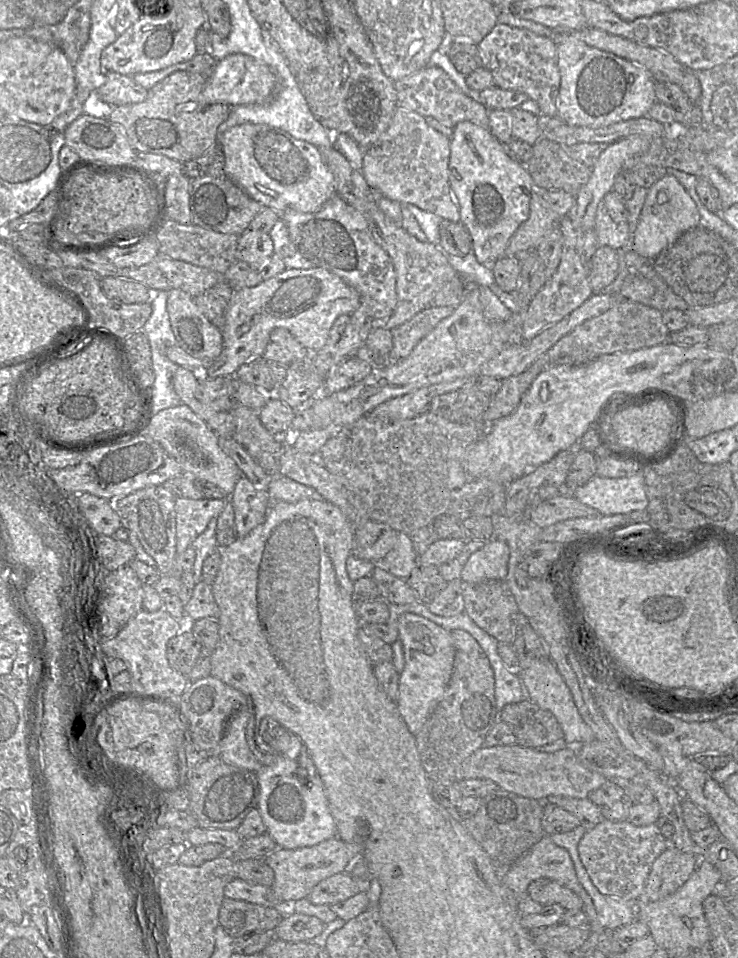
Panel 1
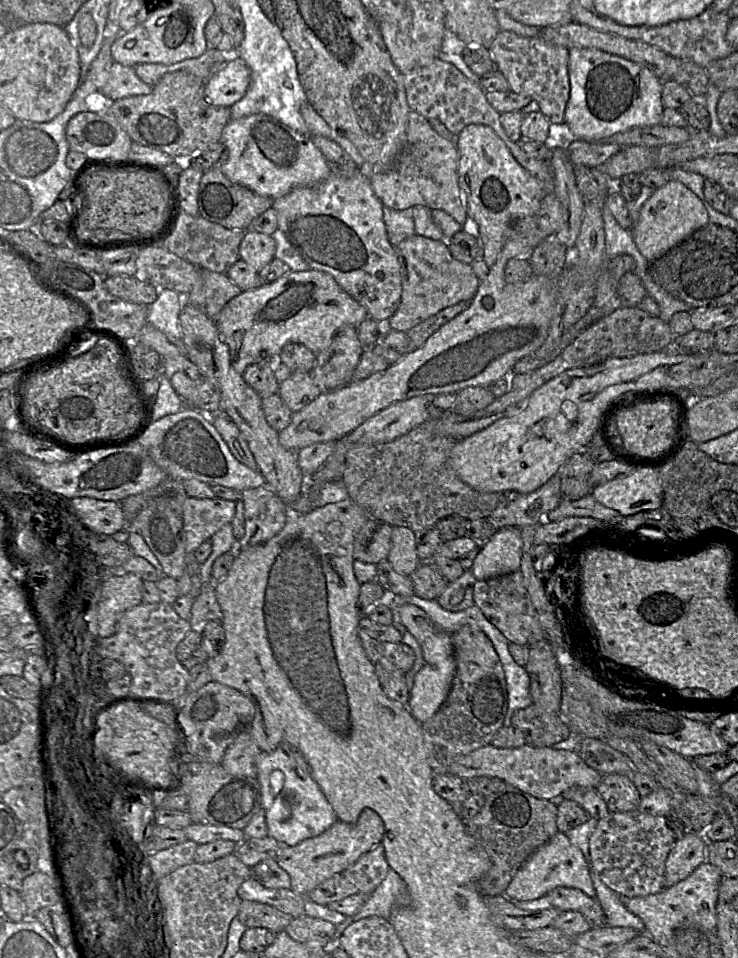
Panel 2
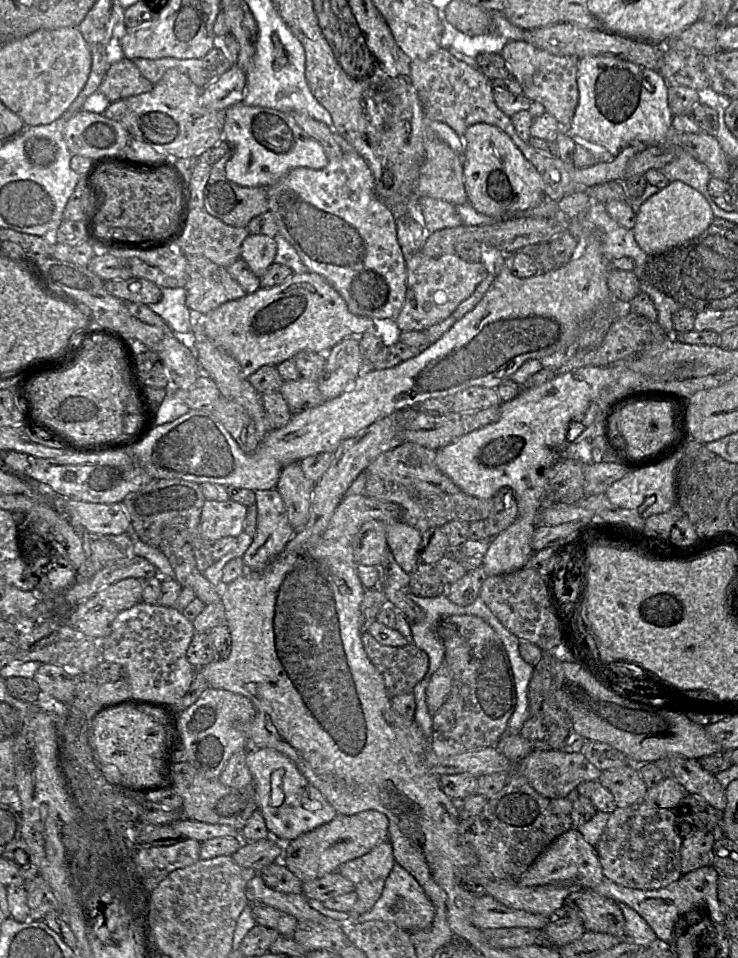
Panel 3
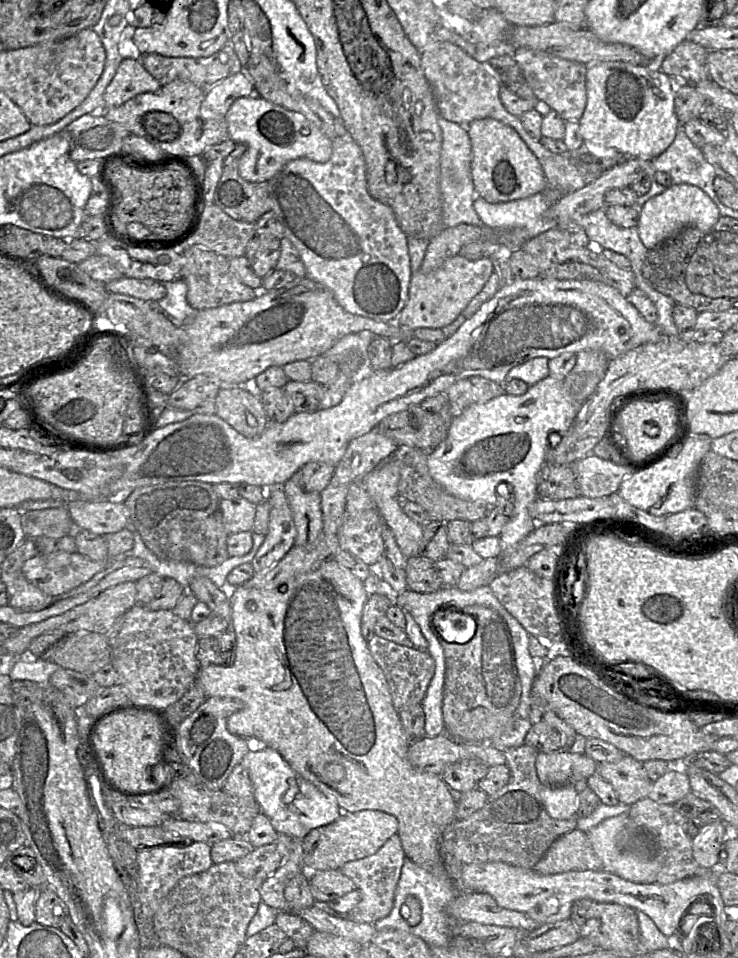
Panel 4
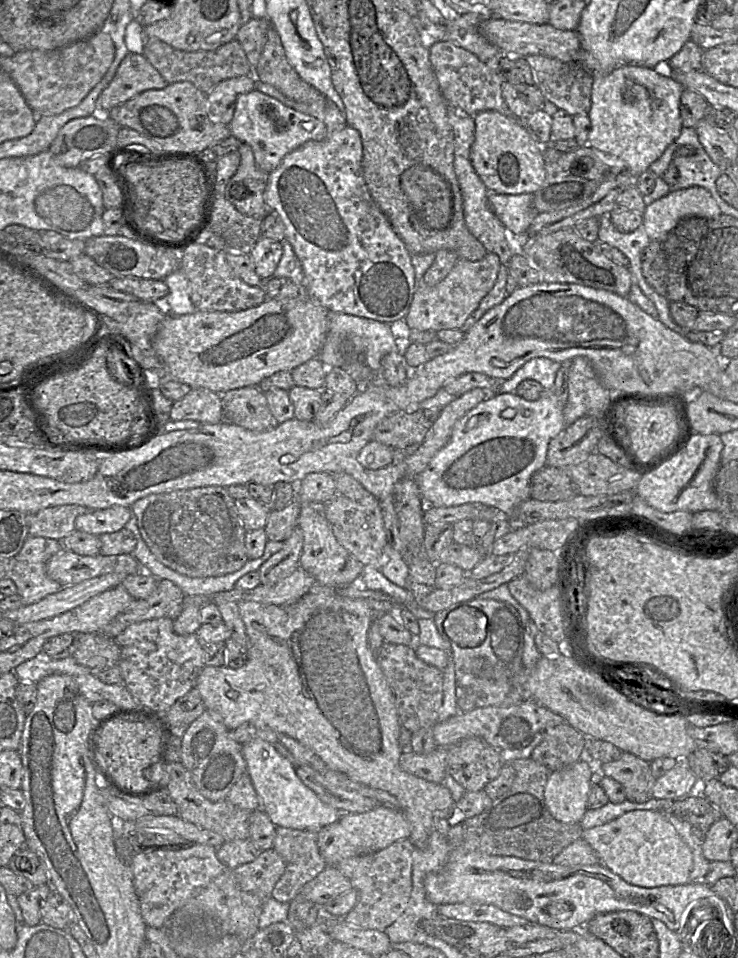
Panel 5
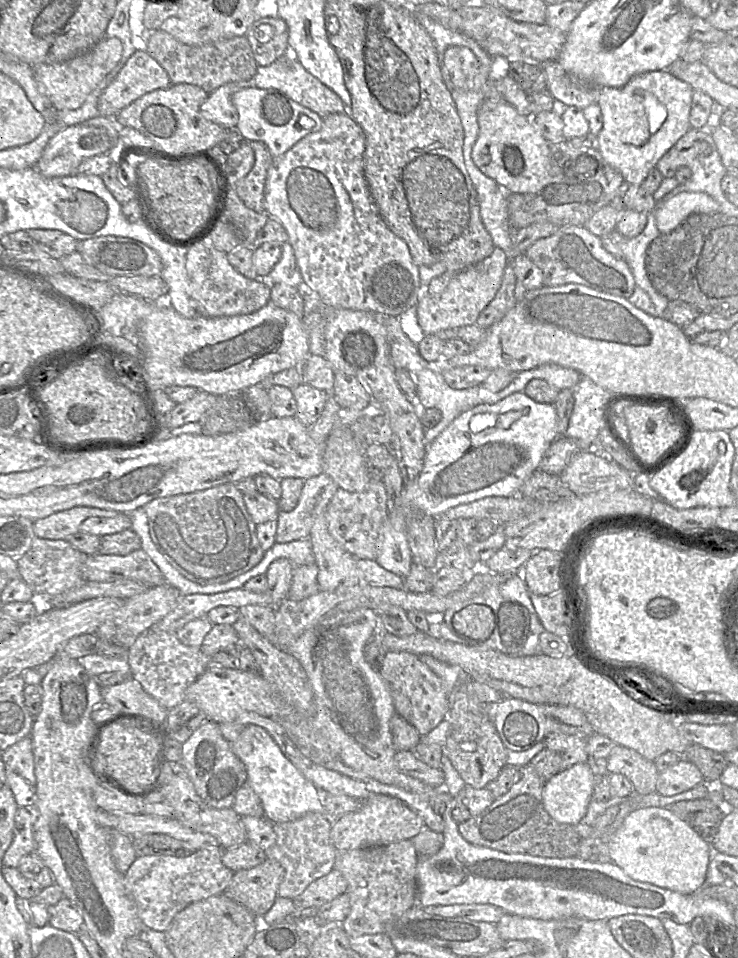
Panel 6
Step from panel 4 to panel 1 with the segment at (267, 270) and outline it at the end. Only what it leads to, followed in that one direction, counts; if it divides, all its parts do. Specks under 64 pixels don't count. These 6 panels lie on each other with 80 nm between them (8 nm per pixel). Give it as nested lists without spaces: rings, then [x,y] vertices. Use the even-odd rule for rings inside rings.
[[[249,227],[239,236],[238,260],[257,270],[274,254],[273,249],[273,241],[268,233],[251,230]]]

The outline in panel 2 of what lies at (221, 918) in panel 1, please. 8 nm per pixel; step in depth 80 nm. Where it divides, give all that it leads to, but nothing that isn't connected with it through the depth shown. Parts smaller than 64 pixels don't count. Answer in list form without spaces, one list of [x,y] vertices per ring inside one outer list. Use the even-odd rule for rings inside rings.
[[[242,900],[237,917],[246,928],[264,928],[275,934],[285,931],[294,919],[274,906],[250,900]]]

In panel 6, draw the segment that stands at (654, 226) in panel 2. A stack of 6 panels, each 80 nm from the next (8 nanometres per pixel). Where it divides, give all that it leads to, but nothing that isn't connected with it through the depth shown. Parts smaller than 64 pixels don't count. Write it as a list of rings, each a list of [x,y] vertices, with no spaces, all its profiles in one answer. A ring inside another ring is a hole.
[[[681,192],[663,203],[658,203],[654,213],[659,232],[665,234],[677,227],[691,214],[720,212],[719,203],[704,192]]]

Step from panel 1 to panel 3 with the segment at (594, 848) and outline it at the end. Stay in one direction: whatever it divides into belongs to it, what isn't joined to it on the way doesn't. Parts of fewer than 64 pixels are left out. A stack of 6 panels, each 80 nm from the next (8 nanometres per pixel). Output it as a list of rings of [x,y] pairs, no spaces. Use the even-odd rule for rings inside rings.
[[[644,801],[616,808],[595,849],[605,878],[627,888],[655,890],[668,886],[681,876],[680,849],[683,838],[676,833],[677,811],[654,808]]]

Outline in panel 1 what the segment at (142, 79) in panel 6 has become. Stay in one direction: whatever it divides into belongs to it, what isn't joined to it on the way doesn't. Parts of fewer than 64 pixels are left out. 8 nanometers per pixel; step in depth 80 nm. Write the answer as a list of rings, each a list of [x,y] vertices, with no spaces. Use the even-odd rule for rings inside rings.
[[[106,72],[95,93],[103,102],[118,107],[144,101],[149,90],[137,84],[133,76]]]

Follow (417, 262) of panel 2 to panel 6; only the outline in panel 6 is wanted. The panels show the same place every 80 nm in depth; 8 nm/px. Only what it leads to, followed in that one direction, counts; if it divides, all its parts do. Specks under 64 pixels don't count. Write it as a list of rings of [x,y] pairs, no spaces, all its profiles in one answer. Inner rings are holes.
[[[495,247],[490,256],[453,275],[445,291],[438,297],[424,296],[417,302],[417,320],[425,335],[475,324],[480,313],[499,290],[509,258]]]

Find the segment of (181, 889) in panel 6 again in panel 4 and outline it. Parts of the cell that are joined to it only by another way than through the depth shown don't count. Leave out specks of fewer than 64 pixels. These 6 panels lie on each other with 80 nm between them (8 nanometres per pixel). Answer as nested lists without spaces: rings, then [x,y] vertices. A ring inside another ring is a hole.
[[[195,841],[185,847],[152,846],[138,850],[138,897],[145,915],[154,917],[164,898],[180,879],[209,869],[214,864],[210,852],[210,844]]]

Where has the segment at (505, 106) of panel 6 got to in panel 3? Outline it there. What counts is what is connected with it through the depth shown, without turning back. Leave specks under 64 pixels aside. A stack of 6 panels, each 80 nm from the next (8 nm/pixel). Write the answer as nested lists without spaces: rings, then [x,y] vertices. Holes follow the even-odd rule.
[[[480,122],[469,126],[462,138],[467,202],[478,212],[495,220],[504,220],[514,218],[518,213],[542,202],[544,189],[539,172],[506,132],[496,126]]]

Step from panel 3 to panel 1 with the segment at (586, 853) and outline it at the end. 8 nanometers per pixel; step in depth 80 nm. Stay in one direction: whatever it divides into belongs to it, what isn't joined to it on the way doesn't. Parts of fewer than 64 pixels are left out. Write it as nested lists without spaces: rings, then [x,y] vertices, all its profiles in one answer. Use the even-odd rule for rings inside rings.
[[[550,836],[543,837],[539,842],[532,846],[518,861],[514,863],[502,881],[505,886],[513,891],[521,900],[528,897],[527,889],[529,885],[533,881],[541,878],[553,880],[577,894],[583,901],[582,911],[587,915],[589,925],[592,926],[594,929],[593,931],[603,930],[599,925],[599,920],[597,918],[592,899],[578,881],[575,868],[568,851],[554,844]]]

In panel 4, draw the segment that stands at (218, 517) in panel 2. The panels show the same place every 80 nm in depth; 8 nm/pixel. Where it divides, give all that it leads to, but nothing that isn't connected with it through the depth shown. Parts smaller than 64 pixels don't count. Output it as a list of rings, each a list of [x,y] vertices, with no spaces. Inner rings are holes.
[[[238,497],[232,500],[220,500],[223,525],[229,534],[251,531],[254,524],[256,505]]]

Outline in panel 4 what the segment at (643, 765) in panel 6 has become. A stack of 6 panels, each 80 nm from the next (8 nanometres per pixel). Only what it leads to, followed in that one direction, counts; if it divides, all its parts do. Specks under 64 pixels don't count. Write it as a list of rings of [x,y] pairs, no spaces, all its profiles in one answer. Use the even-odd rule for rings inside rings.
[[[628,755],[618,762],[599,764],[598,774],[612,785],[619,802],[626,805],[648,798],[653,785],[643,763]]]

